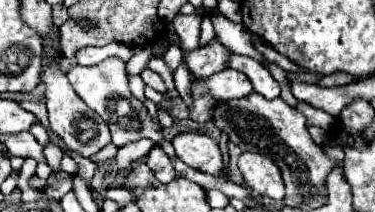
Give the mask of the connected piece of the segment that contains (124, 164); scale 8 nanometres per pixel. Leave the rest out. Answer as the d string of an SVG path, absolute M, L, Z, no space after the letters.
M139 139L139 141L133 141L133 143L125 145L125 147L121 147L117 151L117 157L115 157L117 169L119 171L125 171L135 161L139 161L141 157L145 157L151 151L151 147L153 147L153 141L149 141L149 139Z

